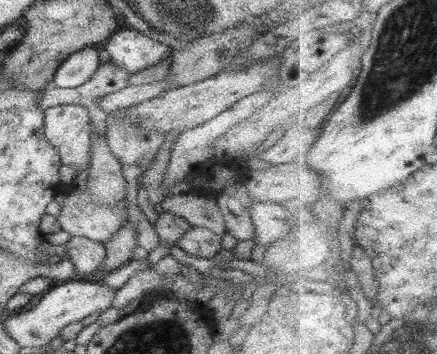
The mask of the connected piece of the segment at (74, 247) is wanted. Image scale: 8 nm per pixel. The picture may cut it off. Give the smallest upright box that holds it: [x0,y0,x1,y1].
[66,236,106,277]

